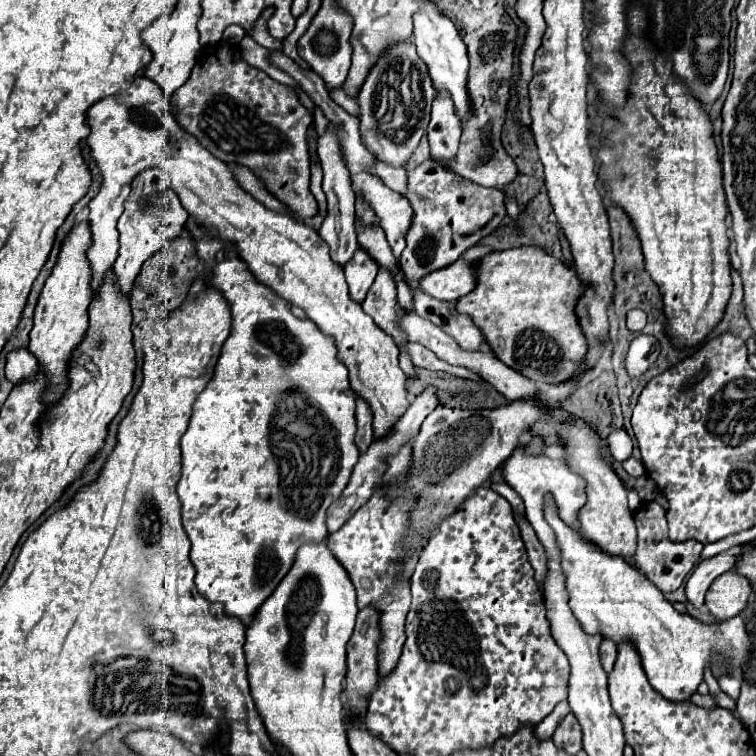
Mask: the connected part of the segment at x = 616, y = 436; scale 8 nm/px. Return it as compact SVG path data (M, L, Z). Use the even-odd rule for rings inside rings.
M617 429L613 431L609 437L609 451L613 455L615 461L625 461L631 457L631 449L633 449L633 441L631 437L625 433L625 429Z

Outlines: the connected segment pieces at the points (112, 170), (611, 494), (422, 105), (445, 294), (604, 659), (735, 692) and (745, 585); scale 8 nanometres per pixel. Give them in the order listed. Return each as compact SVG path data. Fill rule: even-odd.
M135 77L121 97L107 97L95 103L87 113L87 125L91 129L87 143L103 175L101 191L91 199L87 219L91 231L91 245L87 249L91 297L95 299L99 287L105 283L107 271L119 255L117 219L123 213L123 201L129 195L133 177L143 169L157 167L159 153L167 153L167 159L159 163L159 169L169 175L171 187L179 195L185 211L203 221L203 225L223 241L235 243L239 257L247 263L259 283L273 289L291 305L301 307L323 333L335 337L339 359L349 369L351 387L357 397L369 403L373 413L375 439L387 437L409 407L407 377L397 363L395 341L375 327L361 305L351 301L343 269L331 261L327 243L307 225L297 223L283 213L275 213L253 199L235 181L231 169L223 161L201 147L199 141L191 139L191 135L185 135L165 107L167 101L163 99L163 91L159 91L151 79Z
M561 423L559 425L569 467L587 481L587 505L579 513L583 535L595 543L603 553L623 557L627 563L635 565L633 555L637 551L637 531L633 515L627 507L627 489L615 475L611 465L603 459L603 447L599 445L599 435L587 423Z
M395 43L369 69L363 85L359 87L359 131L363 145L389 165L403 165L419 145L419 139L429 123L435 87L429 77L427 65L415 53L413 43Z
M457 259L451 267L439 269L429 273L421 287L425 293L429 293L435 299L441 301L457 301L463 295L467 295L475 289L475 265L477 261L467 261L467 259Z
M603 639L603 643L601 643L601 663L603 663L603 669L607 673L611 673L615 659L617 659L617 647L615 647L615 643L611 639Z
M721 675L721 677L717 677L717 683L719 683L721 691L727 693L731 699L737 699L739 697L741 689L741 680L739 680L739 677Z
M729 571L719 575L719 579L711 583L705 597L705 605L713 617L731 619L747 607L751 591L753 589L747 577L739 575L737 571Z

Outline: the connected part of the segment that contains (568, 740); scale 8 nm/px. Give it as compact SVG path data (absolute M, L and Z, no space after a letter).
M569 713L567 719L563 719L563 723L557 727L553 741L557 747L567 749L569 755L577 755L577 751L581 751L581 727L573 713Z

